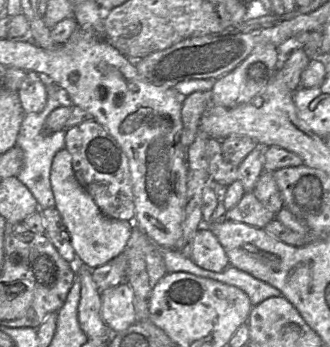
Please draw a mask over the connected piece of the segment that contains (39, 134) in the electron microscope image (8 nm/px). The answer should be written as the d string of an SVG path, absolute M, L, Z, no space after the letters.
M55 85L46 86L47 103L44 109L39 113L25 114L20 126L19 134L16 140L18 146L24 156L23 167L17 178L29 189L38 203L39 210L55 207L55 199L51 189L50 173L52 162L56 153L65 148L65 133L62 129L50 135L43 135L43 128L46 118L61 104L57 100Z

